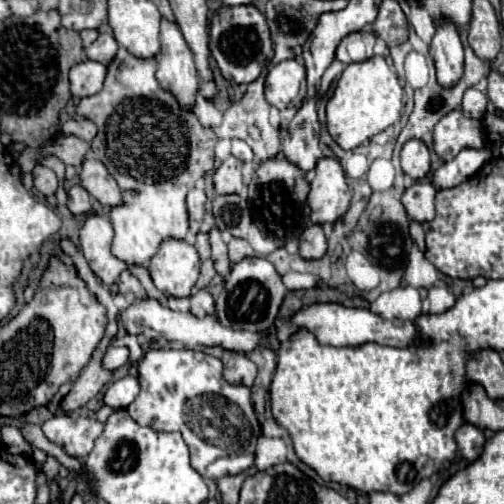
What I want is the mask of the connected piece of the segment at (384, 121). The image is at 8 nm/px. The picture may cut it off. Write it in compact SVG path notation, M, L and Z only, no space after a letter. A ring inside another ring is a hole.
M382 56L348 64L346 70L342 72L342 78L338 80L334 96L328 100L326 106L328 132L340 148L344 150L358 148L366 140L394 126L404 108L402 100L404 100L404 88L400 86L396 72L388 68Z

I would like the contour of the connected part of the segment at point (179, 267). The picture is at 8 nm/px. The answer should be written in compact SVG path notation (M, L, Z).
M184 240L162 242L156 256L148 264L148 272L156 288L172 298L186 298L200 272L200 256L194 246Z

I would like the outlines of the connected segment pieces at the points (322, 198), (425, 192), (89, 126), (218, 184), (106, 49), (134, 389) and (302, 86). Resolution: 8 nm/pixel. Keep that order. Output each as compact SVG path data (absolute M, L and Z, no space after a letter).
M320 158L308 194L312 224L336 224L348 212L350 198L352 192L346 184L340 162L334 158Z
M420 180L420 182L416 182L404 190L402 204L404 204L404 208L412 220L428 222L436 216L434 196L436 196L436 188L430 182Z
M70 118L70 120L66 120L62 124L62 134L66 134L66 136L78 136L78 138L82 138L86 142L90 142L96 136L96 132L98 132L98 128L88 118L80 118L80 120Z
M234 156L224 160L216 172L214 172L214 188L218 194L234 194L240 190L242 184L242 174L240 174L242 162Z
M100 32L96 42L92 42L86 48L86 56L90 60L96 60L96 62L104 64L104 66L108 66L114 60L116 52L118 52L118 42L116 42L112 32Z
M124 376L108 386L104 394L104 404L114 410L122 410L138 396L138 392L140 392L138 380L134 376Z
M286 60L270 68L266 76L266 100L276 108L300 108L306 98L306 68L298 60Z

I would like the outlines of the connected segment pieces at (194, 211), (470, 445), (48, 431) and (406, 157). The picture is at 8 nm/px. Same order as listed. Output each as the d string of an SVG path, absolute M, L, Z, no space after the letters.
M198 188L190 190L186 196L186 208L190 218L190 234L196 234L204 218L204 190L198 190Z
M466 422L466 424L462 424L458 428L458 432L456 432L454 438L456 438L456 444L458 444L458 452L466 460L474 462L482 454L482 448L484 448L486 438L484 438L484 434L482 434L482 430L478 426Z
M62 414L46 420L42 424L42 430L46 438L56 446L62 446L66 454L82 460L92 452L94 440L102 434L104 426L98 420L88 416L72 418Z
M408 140L402 148L402 170L412 178L420 180L430 172L430 152L422 140Z

